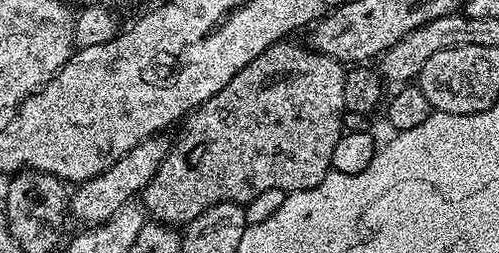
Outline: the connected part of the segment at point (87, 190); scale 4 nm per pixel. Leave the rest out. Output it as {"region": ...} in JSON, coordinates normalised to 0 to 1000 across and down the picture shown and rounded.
{"region":[[[333,542],[293,549],[281,573],[267,581],[248,621],[240,621],[240,636],[232,636],[232,652],[224,652],[208,684],[154,727],[136,787],[138,846],[146,862],[150,850],[160,877],[172,881],[164,889],[194,889],[206,881],[216,858],[224,858],[224,842],[232,842],[232,826],[263,798],[279,759],[309,711],[317,656],[333,632],[345,565],[343,553],[325,545]]]}

